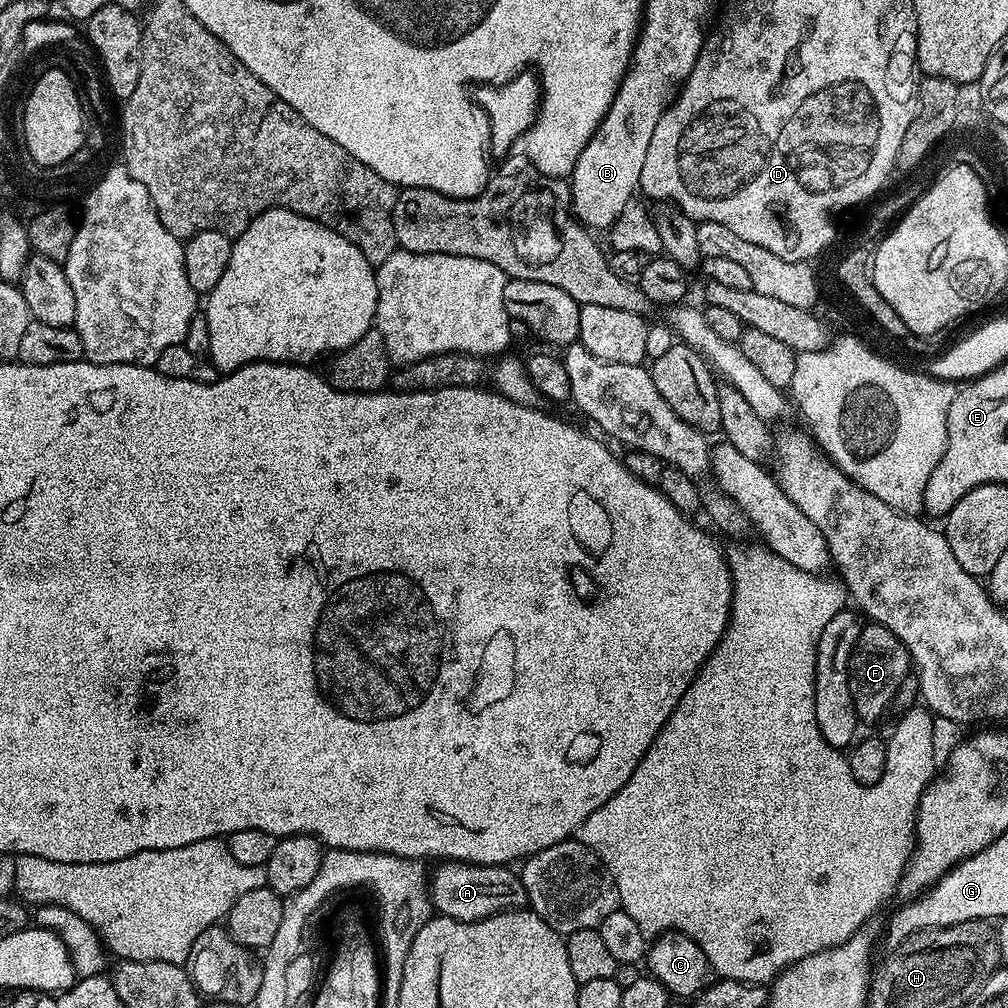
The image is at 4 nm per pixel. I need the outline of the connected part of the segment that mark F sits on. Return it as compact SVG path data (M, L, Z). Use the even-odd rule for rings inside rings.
M868 622L860 629L860 637L856 643L854 654L850 658L850 694L854 698L856 715L861 721L876 720L888 707L893 706L897 699L897 693L905 687L909 672L910 676L910 659L906 646L897 638L886 626Z

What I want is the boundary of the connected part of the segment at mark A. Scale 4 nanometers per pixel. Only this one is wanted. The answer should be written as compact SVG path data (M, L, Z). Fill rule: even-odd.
M440 862L430 872L428 895L432 898L432 907L441 916L449 916L462 922L484 920L487 916L496 916L499 912L520 910L528 904L528 895L522 886L519 875L511 867L502 864L462 864L459 862Z

